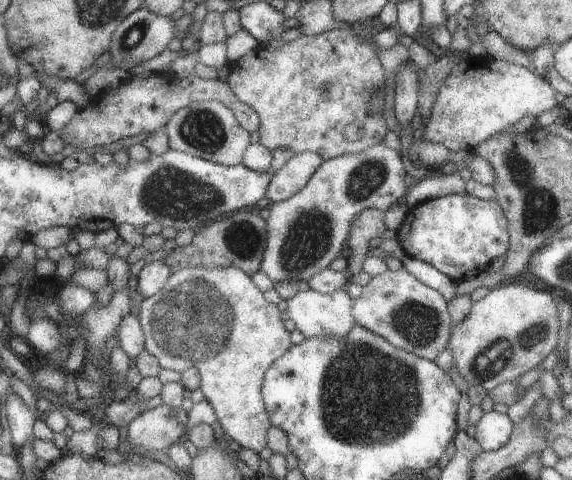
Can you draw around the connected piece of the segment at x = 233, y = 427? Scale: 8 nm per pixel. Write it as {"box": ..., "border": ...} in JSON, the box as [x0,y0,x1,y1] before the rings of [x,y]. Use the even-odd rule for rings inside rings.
{"box":[140,266,296,452],"border":[[[197,266],[175,271],[159,294],[144,300],[140,320],[146,335],[145,349],[159,360],[162,369],[184,372],[192,365],[201,370],[202,388],[207,401],[216,409],[218,421],[225,429],[227,439],[239,449],[263,452],[269,444],[269,428],[274,426],[272,414],[268,412],[265,403],[266,377],[273,364],[296,345],[291,332],[287,330],[283,310],[265,298],[252,274],[238,267],[209,269]]]}

